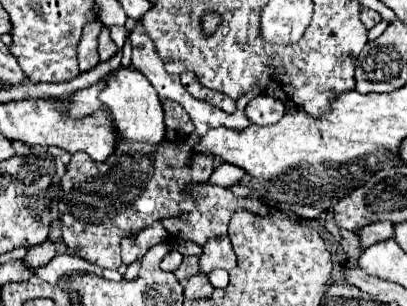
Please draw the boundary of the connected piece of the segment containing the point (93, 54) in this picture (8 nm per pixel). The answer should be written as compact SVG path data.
M92 21L92 23L86 25L86 29L82 33L82 39L80 39L80 45L78 45L80 71L90 71L92 67L96 67L100 63L100 57L98 57L98 51L96 51L100 29L102 29L102 23Z

